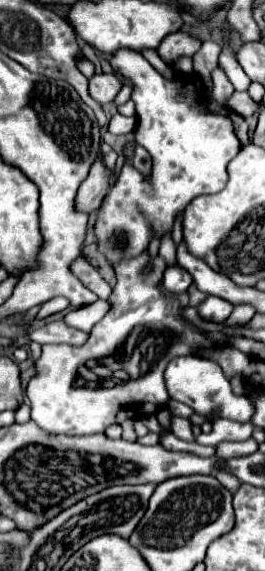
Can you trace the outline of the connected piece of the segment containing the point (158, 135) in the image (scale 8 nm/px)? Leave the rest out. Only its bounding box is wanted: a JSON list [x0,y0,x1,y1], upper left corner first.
[95,50,241,262]

